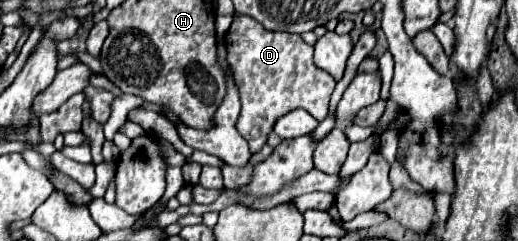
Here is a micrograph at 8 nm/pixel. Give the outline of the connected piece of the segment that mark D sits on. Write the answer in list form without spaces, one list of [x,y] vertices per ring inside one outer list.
[[[243,16],[241,20],[233,20],[225,36],[225,48],[241,98],[237,130],[249,142],[251,152],[259,152],[267,142],[267,136],[273,132],[275,120],[295,108],[307,110],[317,120],[327,116],[335,80],[315,66],[313,48],[307,46],[299,34],[269,32],[253,18]]]

